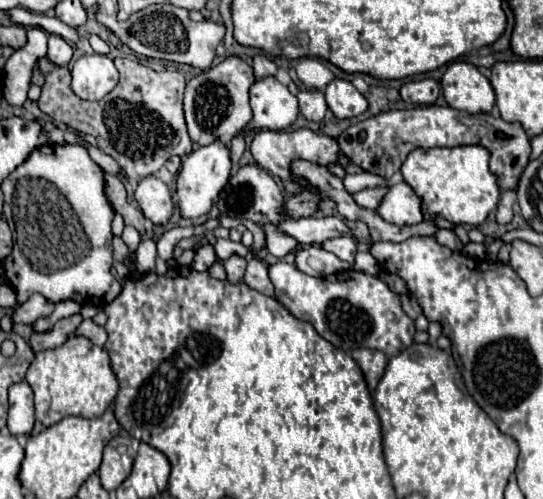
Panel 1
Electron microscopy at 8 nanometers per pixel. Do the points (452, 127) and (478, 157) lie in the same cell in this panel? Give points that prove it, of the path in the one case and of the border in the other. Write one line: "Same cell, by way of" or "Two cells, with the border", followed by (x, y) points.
Two cells, with the border (419, 148), (452, 148), (455, 146), (480, 144), (480, 147), (485, 147), (490, 152), (489, 166), (491, 172), (496, 174), (499, 186), (503, 189)

